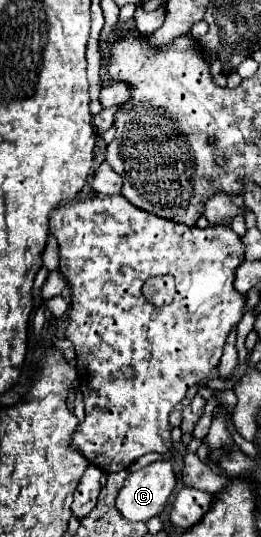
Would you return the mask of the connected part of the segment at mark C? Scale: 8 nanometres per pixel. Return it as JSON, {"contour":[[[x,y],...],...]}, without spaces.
{"contour":[[[155,461],[127,477],[117,495],[117,509],[127,521],[149,521],[165,509],[175,485],[171,463]]]}

